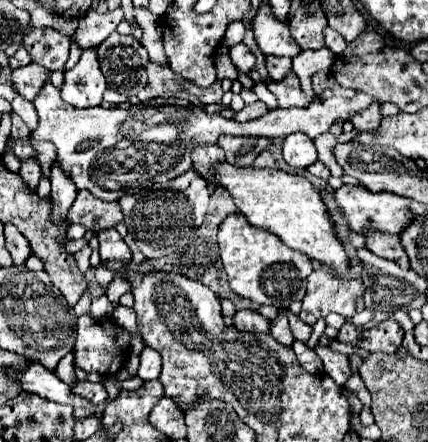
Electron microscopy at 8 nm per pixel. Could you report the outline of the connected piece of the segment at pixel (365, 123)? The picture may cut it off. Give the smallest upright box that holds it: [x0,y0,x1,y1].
[351,103,381,131]

